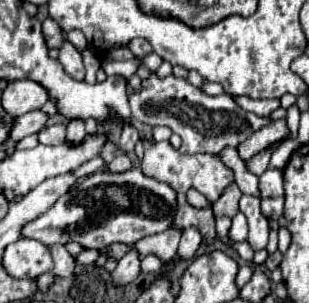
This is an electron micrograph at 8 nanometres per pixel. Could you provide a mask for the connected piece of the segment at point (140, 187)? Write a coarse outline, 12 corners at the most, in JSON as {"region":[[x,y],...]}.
{"region":[[96,171],[22,237],[104,253],[168,229],[176,191]]}

